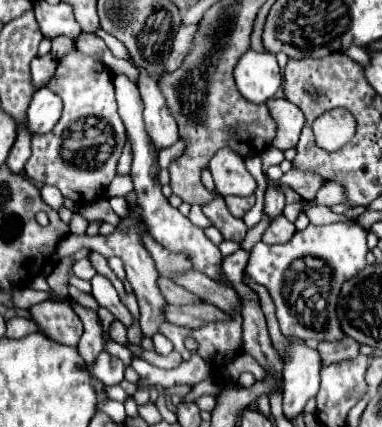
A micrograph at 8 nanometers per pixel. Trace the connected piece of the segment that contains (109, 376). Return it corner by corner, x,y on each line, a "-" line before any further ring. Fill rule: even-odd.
102,350
92,364
84,364
84,370
92,378
98,378
106,386
120,384
124,380
124,364
122,364
122,360
116,358
116,356
110,356
106,350

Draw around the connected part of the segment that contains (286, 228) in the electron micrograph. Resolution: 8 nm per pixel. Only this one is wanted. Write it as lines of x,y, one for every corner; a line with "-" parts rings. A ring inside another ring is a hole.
280,216
280,218
270,222
268,230
264,232
262,242
266,242
266,244
284,244
288,238
292,238
294,232
296,232
294,224
288,222
284,216

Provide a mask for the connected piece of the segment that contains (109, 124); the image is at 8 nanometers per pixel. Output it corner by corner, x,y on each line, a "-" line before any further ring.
74,50
58,62
48,88
62,98
64,110
50,132
32,134
32,156
24,170
30,180
56,186
76,206
84,206
106,192
126,144
124,124
116,110
112,74
104,64

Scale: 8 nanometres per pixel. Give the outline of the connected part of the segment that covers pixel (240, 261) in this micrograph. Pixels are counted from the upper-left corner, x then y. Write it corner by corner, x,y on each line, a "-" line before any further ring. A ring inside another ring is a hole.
238,250
238,252
230,254
230,256
226,256
224,262
222,262
222,270
224,270
228,282
232,284
232,288
236,288
236,292
238,292
240,296
258,300
256,292
252,292
252,290
242,282
242,270
244,270
244,266
246,266
248,256
250,256
250,254
244,252
244,250

